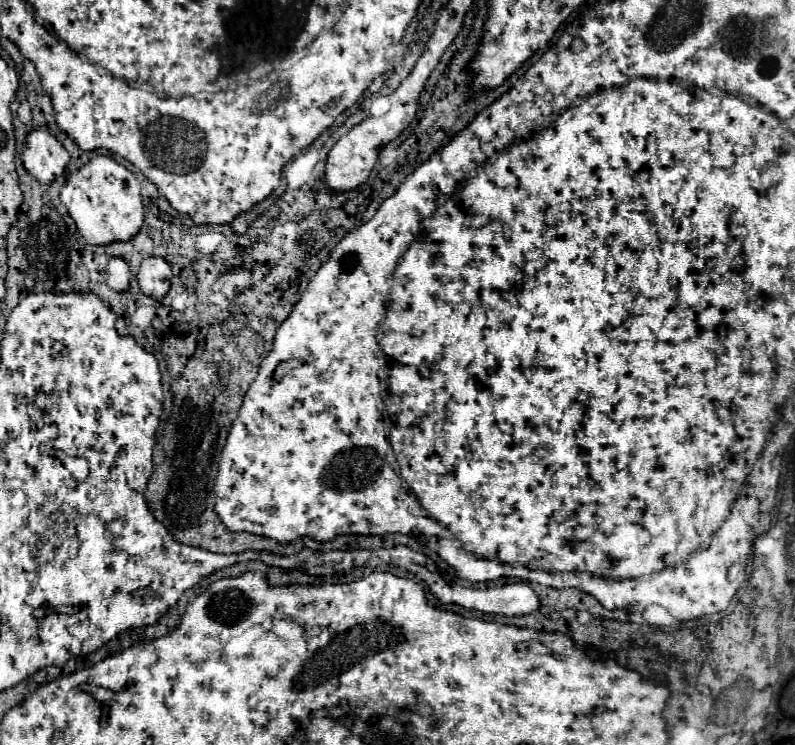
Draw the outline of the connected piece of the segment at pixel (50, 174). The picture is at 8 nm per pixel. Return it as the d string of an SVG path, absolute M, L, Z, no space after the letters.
M46 125L32 129L24 139L22 163L28 173L38 181L54 181L64 173L70 161L64 145L48 131Z

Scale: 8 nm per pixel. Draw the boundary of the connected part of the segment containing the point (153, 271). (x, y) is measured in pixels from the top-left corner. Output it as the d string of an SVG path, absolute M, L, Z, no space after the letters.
M146 257L138 269L138 283L144 295L152 299L162 299L172 281L172 269L162 257Z

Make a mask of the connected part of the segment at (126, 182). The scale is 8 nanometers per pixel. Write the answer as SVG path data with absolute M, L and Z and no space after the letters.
M98 155L68 175L60 201L76 221L78 231L90 245L106 245L112 241L132 239L144 223L144 205L140 199L140 183L130 169L112 157Z

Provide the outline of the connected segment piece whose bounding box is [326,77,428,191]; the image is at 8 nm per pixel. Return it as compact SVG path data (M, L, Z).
M428 77L404 79L400 83L400 87L392 93L392 107L386 115L366 119L360 125L356 125L348 135L340 137L340 141L328 153L328 161L326 161L326 185L330 191L348 191L348 189L362 185L368 179L368 175L370 175L370 171L378 159L380 149L388 141L394 141L414 119L416 109L418 109L418 97L420 97L420 91L422 91L426 79Z

